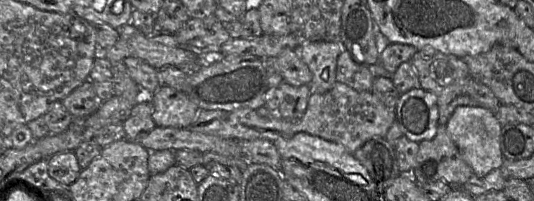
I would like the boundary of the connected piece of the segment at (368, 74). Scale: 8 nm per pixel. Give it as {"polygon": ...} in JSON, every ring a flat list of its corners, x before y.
{"polygon":[[342,50,337,59,336,82,359,91,371,91,376,76,370,67,356,63,347,50]]}

